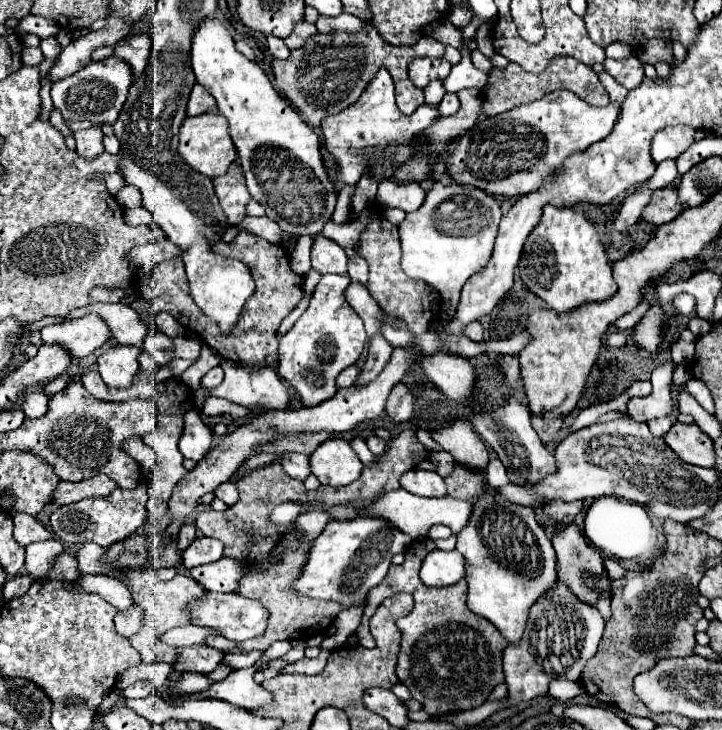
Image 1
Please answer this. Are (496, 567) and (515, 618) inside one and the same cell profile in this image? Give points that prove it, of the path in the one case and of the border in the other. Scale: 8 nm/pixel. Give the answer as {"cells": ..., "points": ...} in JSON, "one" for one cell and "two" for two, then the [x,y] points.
{"cells":"one","points":[[506,592]]}

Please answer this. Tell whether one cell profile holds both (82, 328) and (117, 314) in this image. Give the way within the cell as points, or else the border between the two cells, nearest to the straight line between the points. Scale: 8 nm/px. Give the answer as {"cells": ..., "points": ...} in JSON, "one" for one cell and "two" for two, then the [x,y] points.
{"cells":"two","points":[[66,320],[71,321],[72,319],[80,319],[89,314],[96,314],[106,322],[106,325],[108,325],[112,332],[112,336]]}

